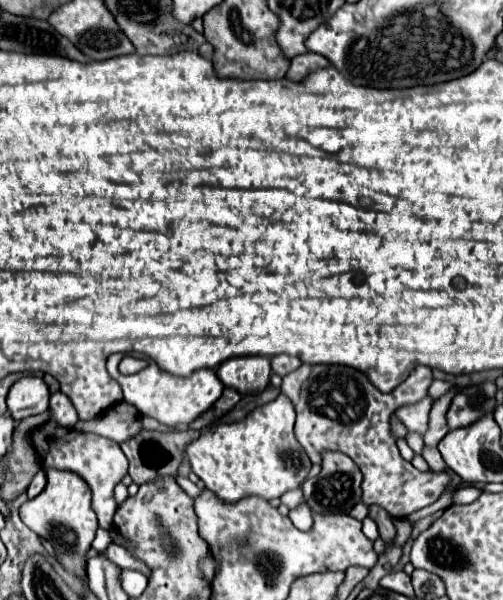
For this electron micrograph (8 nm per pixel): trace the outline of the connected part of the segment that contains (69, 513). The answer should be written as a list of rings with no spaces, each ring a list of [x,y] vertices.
[[[44,465],[42,469],[48,477],[48,483],[38,497],[26,501],[20,507],[20,519],[42,539],[52,543],[66,571],[78,577],[84,577],[84,565],[86,565],[84,553],[90,549],[90,543],[98,529],[96,513],[92,511],[92,503],[90,503],[92,491],[88,491],[88,485],[76,473],[60,471],[60,469],[52,469]]]

